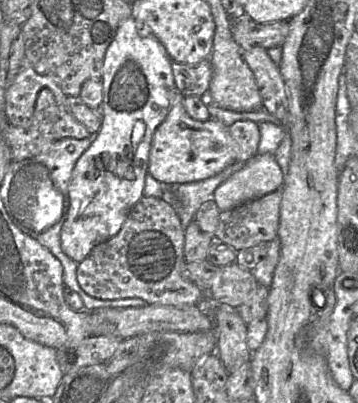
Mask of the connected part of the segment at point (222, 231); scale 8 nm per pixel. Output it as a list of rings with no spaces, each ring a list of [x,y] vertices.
[[[279,189],[230,210],[221,211],[214,233],[214,240],[230,246],[235,251],[273,241],[278,236],[281,199],[282,192]]]

